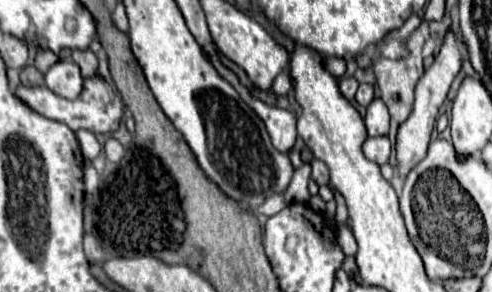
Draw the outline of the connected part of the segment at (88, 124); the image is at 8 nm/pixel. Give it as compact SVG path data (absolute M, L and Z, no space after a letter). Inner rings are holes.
M100 74L90 76L90 78L84 78L84 88L82 88L82 92L80 92L80 96L76 100L66 100L66 98L50 92L44 86L38 86L38 88L20 86L20 88L16 88L16 96L24 104L28 104L34 112L38 112L38 114L42 114L42 116L46 116L50 120L64 122L74 132L84 128L84 130L94 132L94 134L112 134L112 132L118 130L120 120L122 120L122 114L126 110L120 92L114 88L114 82L104 80Z

